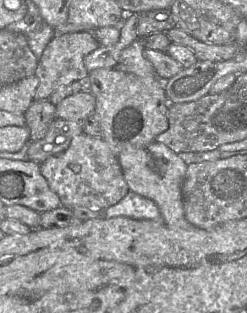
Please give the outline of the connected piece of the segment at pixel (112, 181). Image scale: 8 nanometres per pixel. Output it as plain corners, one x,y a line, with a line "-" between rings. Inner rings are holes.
85,133
74,137
64,152
41,163
40,171
50,189
58,195
60,206
69,209
74,207
107,209
117,204
129,192
117,155
102,138

